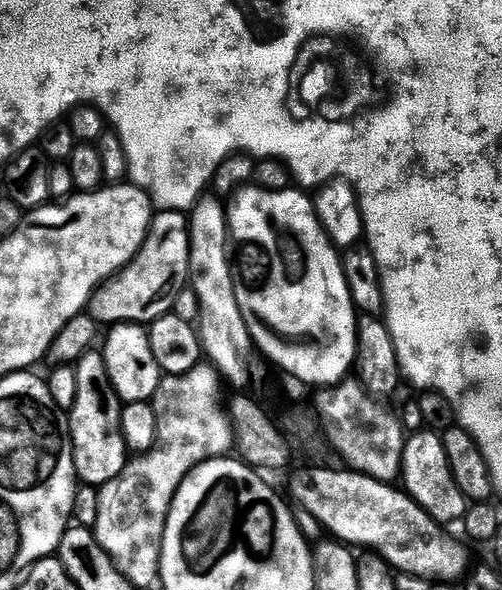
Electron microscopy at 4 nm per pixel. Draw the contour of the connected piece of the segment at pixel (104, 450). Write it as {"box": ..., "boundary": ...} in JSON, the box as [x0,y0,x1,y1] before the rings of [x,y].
{"box":[69,352,129,488],"boundary":[[[88,352],[85,357],[79,359],[74,370],[75,403],[71,406],[71,414],[69,410],[69,433],[71,447],[75,453],[75,472],[80,483],[88,482],[92,488],[98,488],[119,475],[129,461],[127,441],[123,435],[124,403],[121,401],[119,393],[113,388],[102,353]]]}

